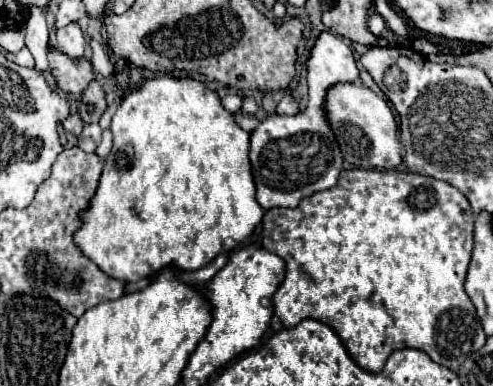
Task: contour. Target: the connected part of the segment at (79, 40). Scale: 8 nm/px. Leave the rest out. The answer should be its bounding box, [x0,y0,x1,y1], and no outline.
[56,23,86,59]

